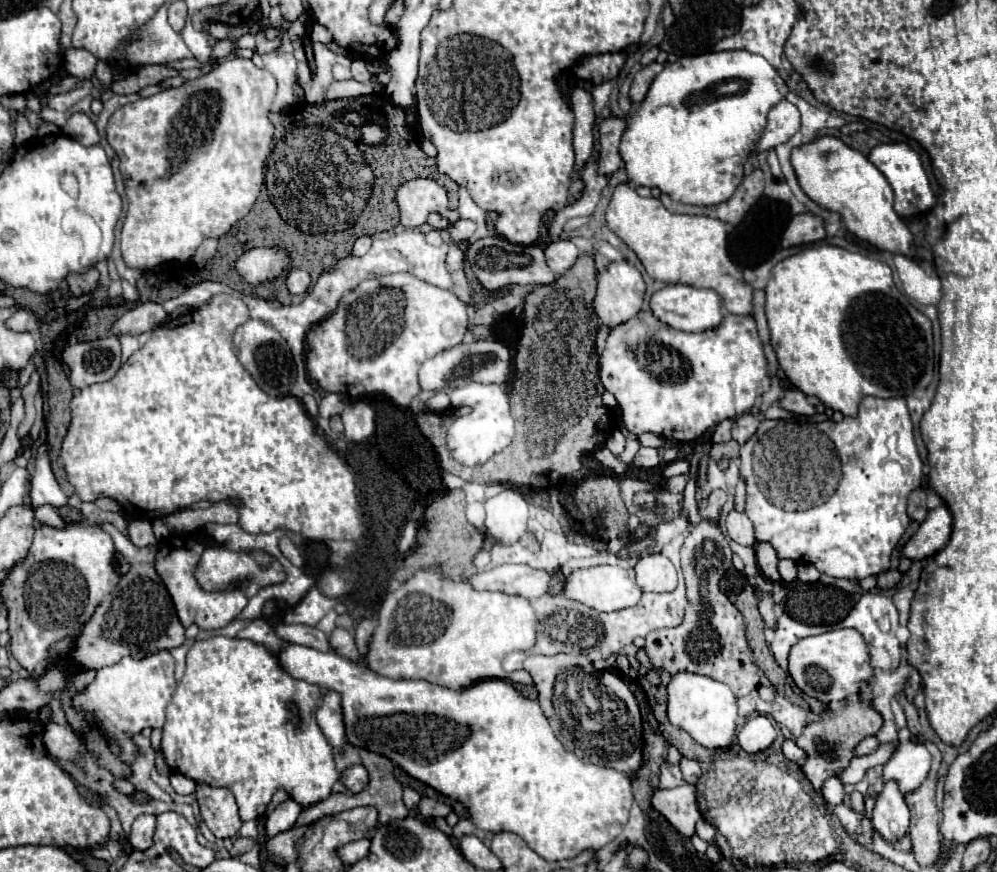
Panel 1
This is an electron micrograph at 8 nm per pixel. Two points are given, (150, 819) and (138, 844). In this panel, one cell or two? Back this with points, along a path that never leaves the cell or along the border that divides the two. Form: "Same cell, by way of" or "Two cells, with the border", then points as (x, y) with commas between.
Same cell, by way of (137, 838)

